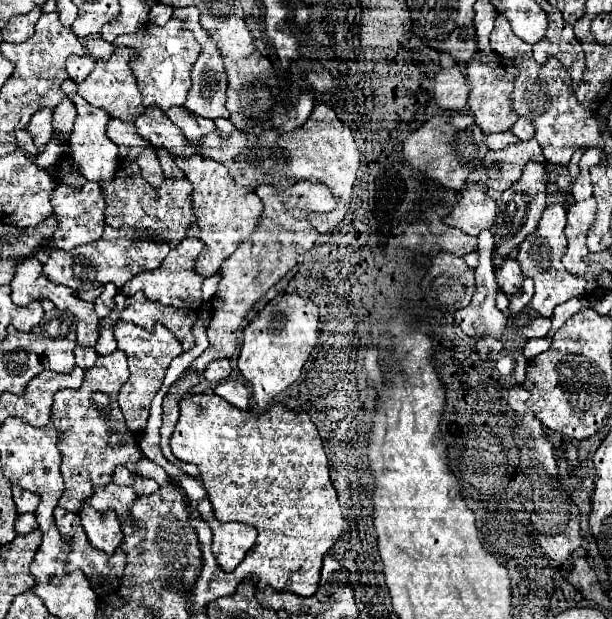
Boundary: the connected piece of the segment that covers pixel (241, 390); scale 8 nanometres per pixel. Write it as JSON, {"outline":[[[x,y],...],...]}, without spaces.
{"outline":[[[224,380],[214,388],[214,392],[240,410],[248,410],[250,406],[250,388],[244,382]]]}

